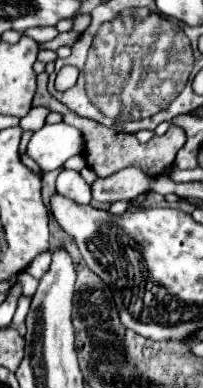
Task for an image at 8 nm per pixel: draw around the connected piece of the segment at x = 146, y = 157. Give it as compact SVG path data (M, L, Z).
M46 72L38 74L38 90L36 90L32 106L44 106L48 110L60 112L64 116L64 122L72 124L74 128L78 128L82 132L82 136L84 136L84 152L82 152L82 156L86 160L86 166L92 168L100 178L110 176L110 174L114 174L114 172L118 172L120 168L126 168L126 166L138 166L138 168L146 170L154 178L154 176L160 176L160 174L168 172L174 166L174 158L176 158L178 150L184 146L184 142L186 142L186 136L184 136L182 128L170 124L170 130L164 136L154 136L146 144L138 144L134 134L124 134L124 132L118 132L114 128L106 128L104 124L98 124L98 122L90 120L90 118L84 118L84 116L78 116L78 114L70 112L68 108L64 108L64 104L60 104L48 92L47 84L48 74Z

